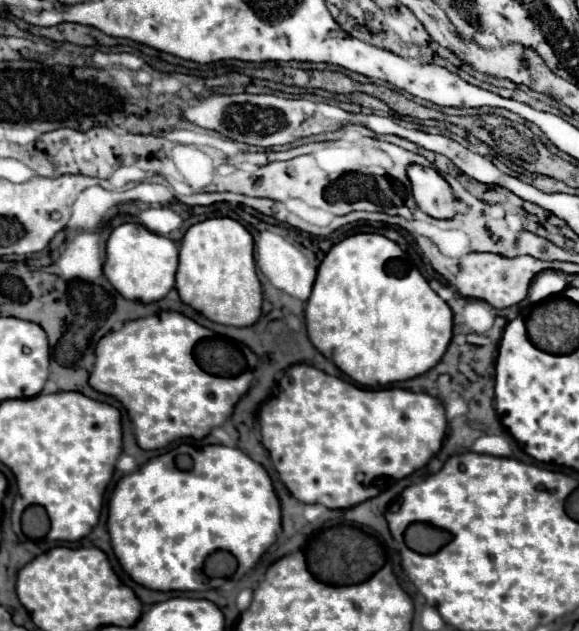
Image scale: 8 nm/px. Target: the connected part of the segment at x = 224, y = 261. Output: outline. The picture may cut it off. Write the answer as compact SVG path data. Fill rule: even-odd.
M231 218L193 224L181 240L175 288L185 304L217 324L237 328L255 324L261 316L263 294L255 272L251 234Z

